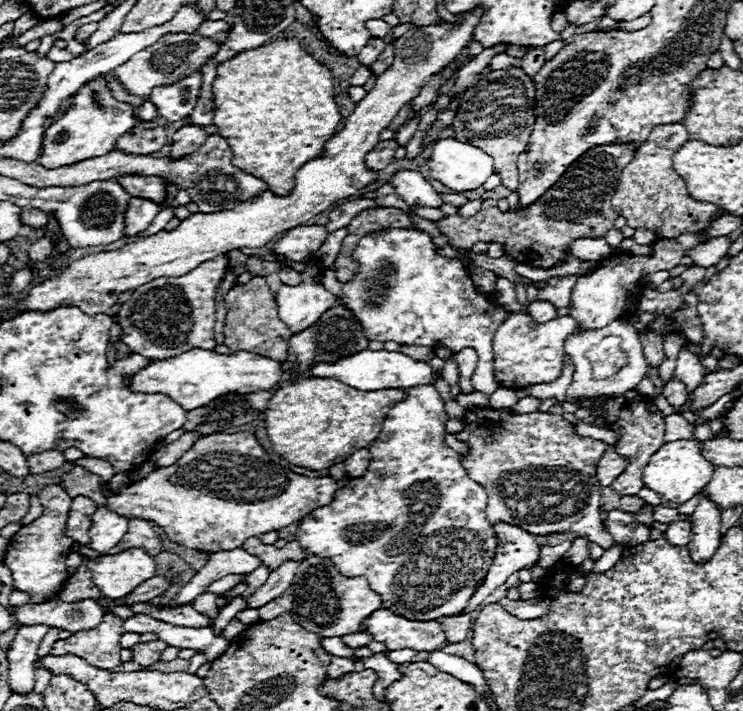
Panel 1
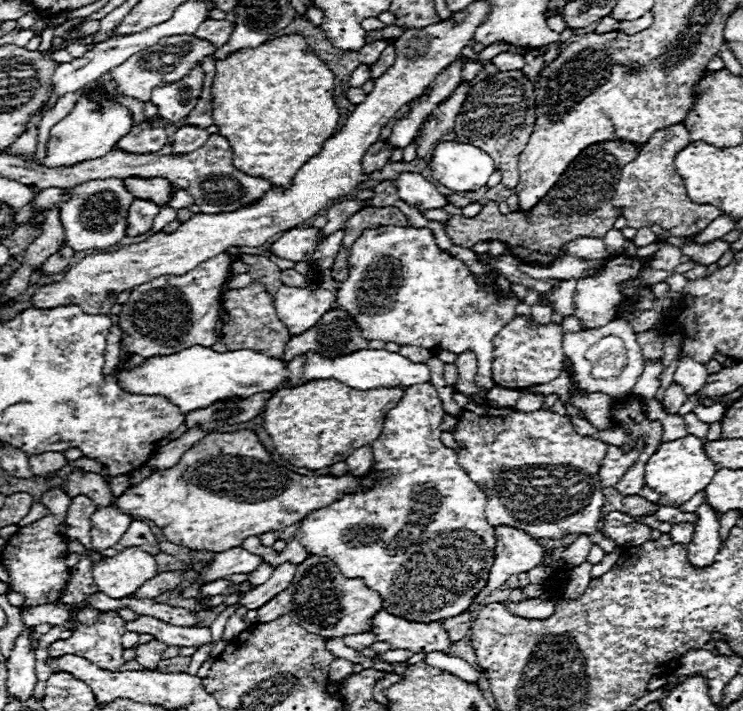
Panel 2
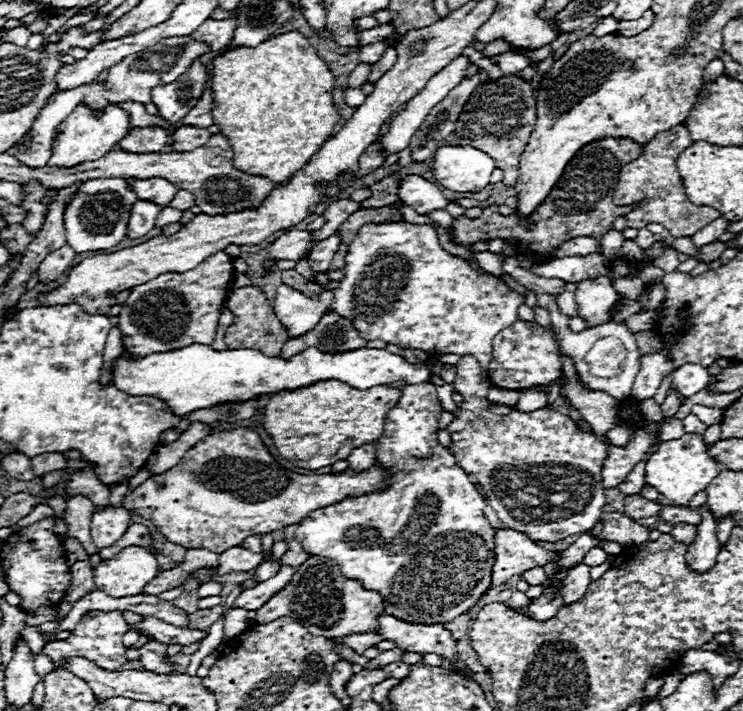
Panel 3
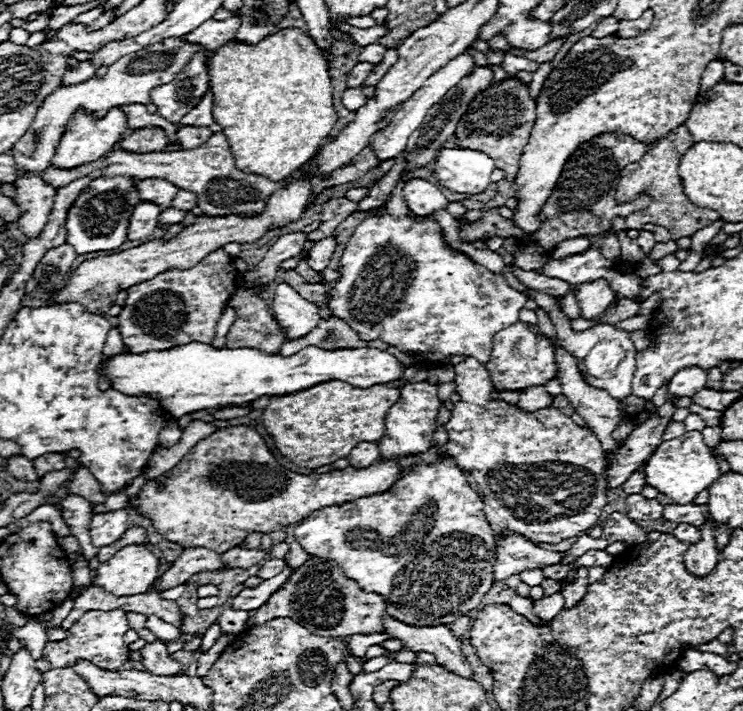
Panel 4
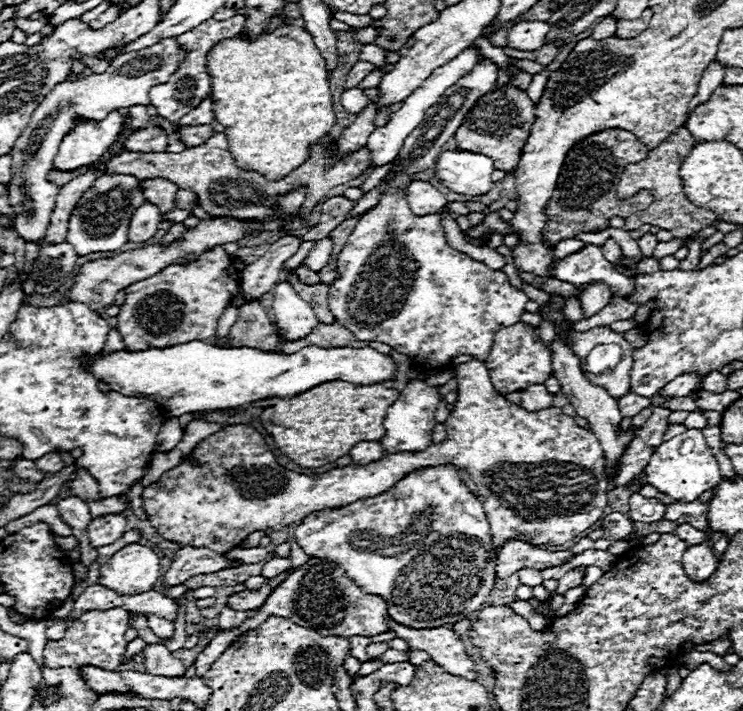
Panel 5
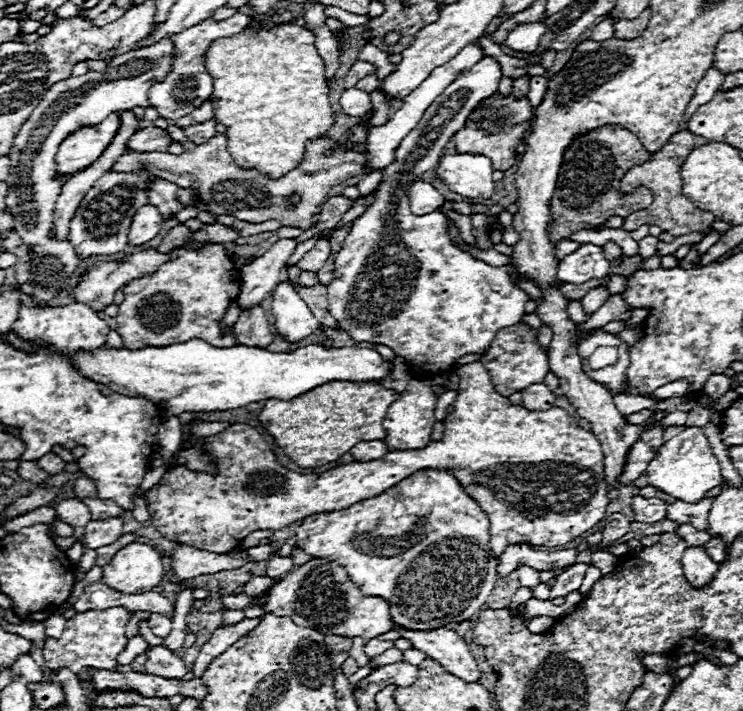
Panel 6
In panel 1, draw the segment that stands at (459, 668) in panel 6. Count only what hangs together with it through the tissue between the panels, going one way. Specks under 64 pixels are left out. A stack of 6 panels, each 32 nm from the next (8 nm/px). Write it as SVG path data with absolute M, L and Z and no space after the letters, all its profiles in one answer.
M380 608L378 612L374 612L364 622L364 626L366 626L366 632L372 634L376 642L384 642L388 650L410 648L414 652L434 652L448 644L446 634L440 628L440 622L406 620L402 616L388 612L386 608Z

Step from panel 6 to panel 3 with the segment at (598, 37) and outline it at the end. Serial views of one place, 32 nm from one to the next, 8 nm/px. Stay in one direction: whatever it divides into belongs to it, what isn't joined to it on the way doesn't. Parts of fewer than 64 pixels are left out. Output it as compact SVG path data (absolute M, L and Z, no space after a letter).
M608 16L608 18L602 18L594 30L596 36L606 36L606 34L614 34L618 30L618 20Z

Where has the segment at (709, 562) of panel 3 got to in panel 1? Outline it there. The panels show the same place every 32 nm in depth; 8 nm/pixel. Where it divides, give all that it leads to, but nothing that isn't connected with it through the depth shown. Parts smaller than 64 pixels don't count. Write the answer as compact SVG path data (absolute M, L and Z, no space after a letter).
M708 496L700 498L700 504L696 506L692 514L692 534L688 552L694 562L704 562L714 556L714 552L720 546L720 510L716 504L708 500Z

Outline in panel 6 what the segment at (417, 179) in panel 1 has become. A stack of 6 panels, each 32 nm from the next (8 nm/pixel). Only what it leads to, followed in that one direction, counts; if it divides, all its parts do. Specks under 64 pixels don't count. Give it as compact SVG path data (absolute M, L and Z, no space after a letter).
M414 182L408 190L408 202L414 214L426 214L438 210L444 202L444 196L426 182Z

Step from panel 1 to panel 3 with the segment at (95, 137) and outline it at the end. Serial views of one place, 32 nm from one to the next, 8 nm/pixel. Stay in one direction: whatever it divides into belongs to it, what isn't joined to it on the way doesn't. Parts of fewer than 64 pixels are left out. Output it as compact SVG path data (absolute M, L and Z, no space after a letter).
M80 104L58 130L60 132L52 146L52 156L48 160L48 166L72 168L82 162L98 160L104 154L108 154L118 144L118 140L122 140L122 136L128 134L130 122L128 122L128 114L120 106L108 106L104 114L96 114L94 110Z

